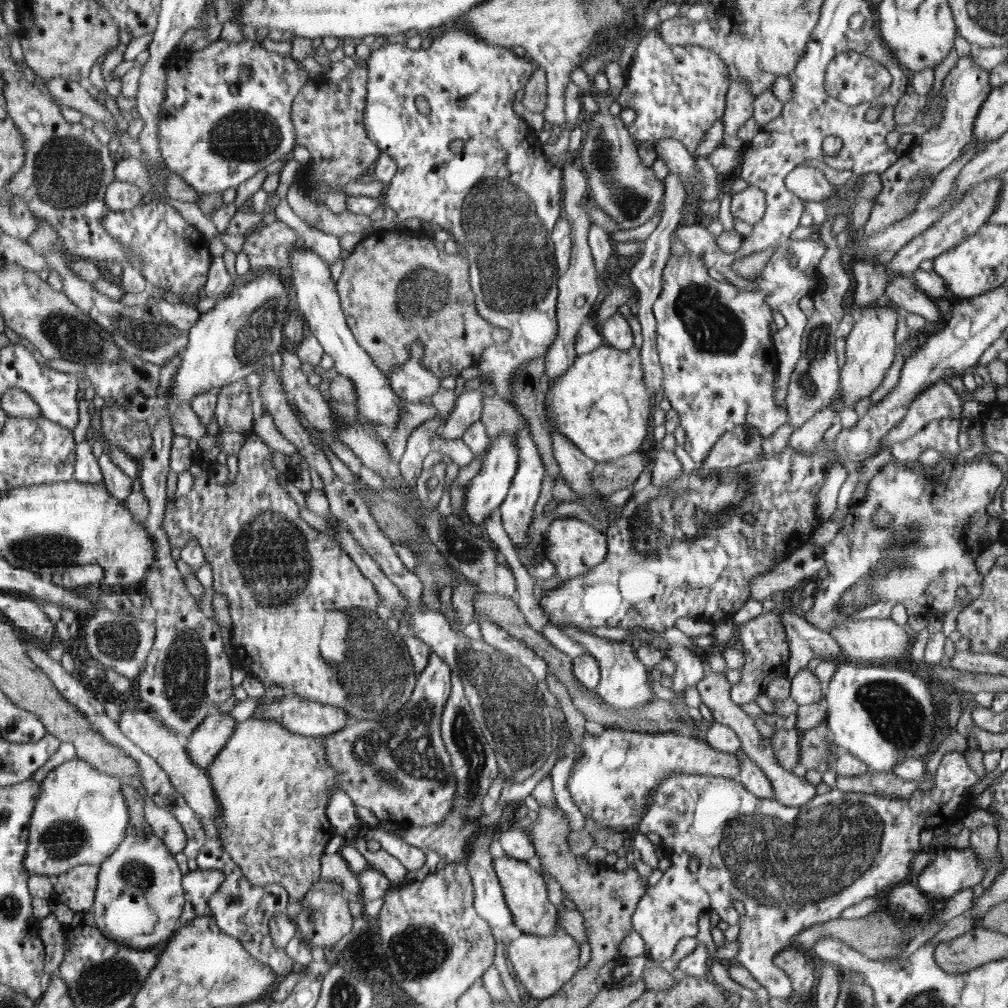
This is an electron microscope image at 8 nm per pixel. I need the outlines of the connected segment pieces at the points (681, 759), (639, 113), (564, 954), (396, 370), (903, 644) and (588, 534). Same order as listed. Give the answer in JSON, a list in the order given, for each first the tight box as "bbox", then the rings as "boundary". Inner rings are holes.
[{"bbox":[568,728,740,832],"boundary":[[[605,728],[602,734],[586,732],[580,748],[580,759],[572,765],[568,778],[568,792],[584,817],[590,816],[597,826],[620,832],[642,821],[642,816],[651,802],[652,792],[664,778],[672,774],[714,775],[736,780],[740,773],[740,760],[735,753],[720,752],[705,740],[694,738],[687,733],[645,733]]]},{"bbox":[617,26,731,157],"boundary":[[[657,26],[638,44],[635,56],[624,74],[626,79],[624,89],[617,99],[623,109],[632,108],[636,112],[636,119],[627,126],[636,146],[641,141],[647,141],[653,146],[664,137],[680,139],[692,156],[696,157],[696,147],[703,140],[706,130],[722,116],[724,104],[727,102],[726,92],[731,88],[728,82],[726,65],[712,50],[700,46],[670,46],[664,42],[660,27]]]},{"bbox":[508,919,580,1000],"boundary":[[[561,919],[557,921],[557,932],[552,937],[538,937],[523,934],[512,941],[508,946],[508,961],[514,968],[515,978],[522,983],[522,988],[530,993],[530,996],[539,1000],[554,997],[575,975],[579,969],[580,948],[579,942],[561,928]]]},{"bbox":[388,342,441,402],"boundary":[[[420,342],[412,344],[408,361],[402,366],[392,367],[392,373],[388,376],[394,393],[408,402],[422,402],[441,388],[440,378],[420,364],[422,354],[424,346]]]},{"bbox":[830,618,913,664],"boundary":[[[845,618],[836,622],[834,628],[830,628],[830,635],[840,645],[842,651],[846,653],[849,662],[855,664],[874,664],[876,661],[884,660],[906,660],[908,658],[913,633],[907,627],[898,625],[893,619],[865,619],[854,620],[854,618]]]},{"bbox":[543,517,607,581],"boundary":[[[575,517],[558,518],[552,521],[545,533],[543,540],[544,552],[548,560],[556,567],[556,577],[572,581],[577,577],[587,574],[592,568],[600,565],[607,556],[607,534],[598,532],[594,526],[584,524]]]}]

